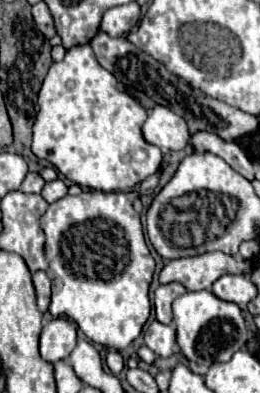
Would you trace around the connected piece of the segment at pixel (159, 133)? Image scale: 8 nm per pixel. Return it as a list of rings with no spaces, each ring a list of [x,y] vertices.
[[[155,105],[143,125],[143,137],[163,151],[179,151],[189,143],[189,131],[183,117],[163,105]]]

